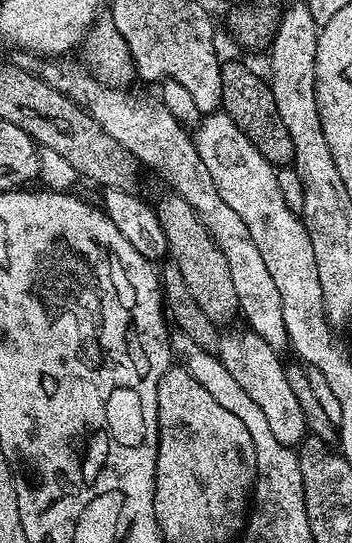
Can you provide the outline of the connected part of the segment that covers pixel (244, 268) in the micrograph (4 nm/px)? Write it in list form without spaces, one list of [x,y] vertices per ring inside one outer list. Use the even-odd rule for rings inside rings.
[[[67,60],[44,61],[47,63],[41,69],[41,76],[49,85],[57,88],[57,92],[65,95],[70,102],[78,104],[89,116],[93,116],[93,120],[97,120],[97,124],[101,124],[101,128],[109,132],[109,136],[113,136],[117,144],[126,148],[139,164],[156,170],[171,185],[168,187],[180,194],[185,204],[193,208],[201,224],[205,224],[209,236],[213,236],[217,248],[221,248],[225,264],[229,264],[229,276],[237,291],[239,314],[247,321],[244,323],[275,351],[286,351],[289,343],[281,312],[281,296],[265,268],[265,260],[262,259],[261,252],[257,252],[257,244],[253,244],[253,236],[249,236],[245,220],[241,220],[241,216],[237,216],[237,212],[233,212],[233,208],[229,208],[229,204],[221,200],[221,192],[217,192],[217,184],[213,184],[209,168],[205,168],[201,156],[197,156],[194,137],[184,123],[175,119],[159,100],[150,102],[139,94],[130,94],[130,89],[107,86],[82,65],[74,66],[71,62],[63,61]]]

